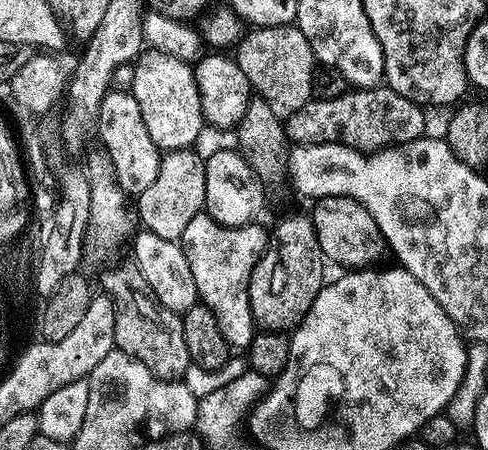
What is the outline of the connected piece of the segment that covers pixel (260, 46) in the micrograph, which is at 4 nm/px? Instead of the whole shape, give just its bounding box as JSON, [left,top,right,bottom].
[235,26,315,118]

